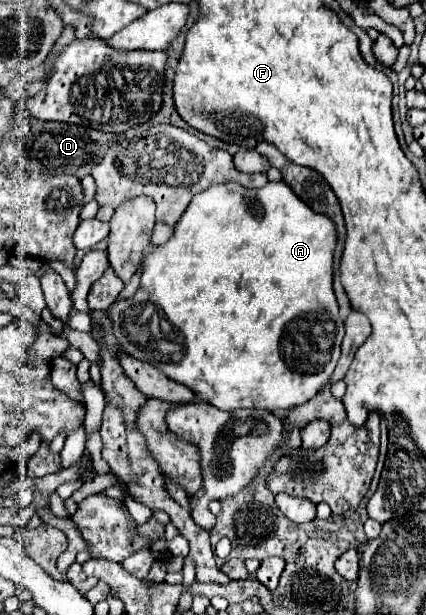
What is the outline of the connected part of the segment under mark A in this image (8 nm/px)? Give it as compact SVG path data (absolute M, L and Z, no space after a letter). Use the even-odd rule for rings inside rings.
M269 182L263 188L249 190L239 184L217 184L207 188L205 192L195 194L183 216L173 228L171 238L157 246L151 254L143 258L143 272L141 272L141 286L139 290L125 300L111 304L105 312L113 322L113 336L117 338L117 346L121 352L149 362L157 370L161 370L171 380L185 384L193 392L197 392L205 402L221 408L221 410L237 410L237 408L255 408L255 410L289 410L293 406L301 406L311 400L317 390L327 382L333 374L335 364L341 354L341 342L345 336L343 320L339 318L339 308L333 292L333 248L335 248L335 226L327 216L319 216L311 212L283 182ZM201 384L207 384L213 394L203 394Z

